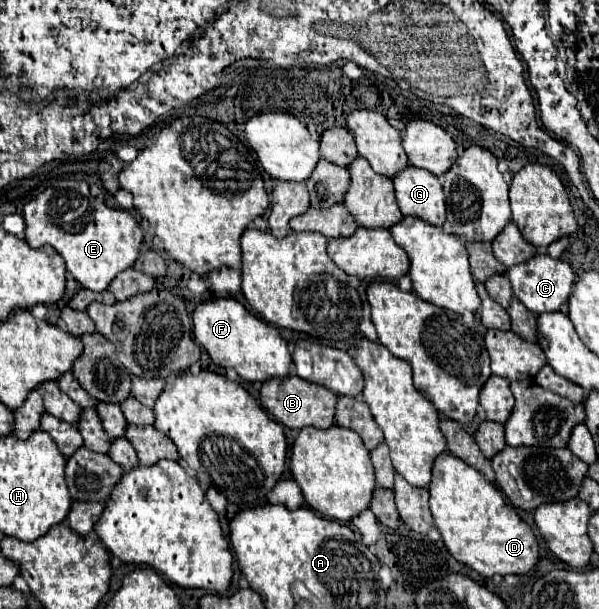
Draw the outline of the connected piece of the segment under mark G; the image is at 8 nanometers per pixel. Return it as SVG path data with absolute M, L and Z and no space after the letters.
M404 167L394 175L396 201L402 215L416 215L432 225L442 225L446 219L446 203L442 185L436 175L418 167Z

